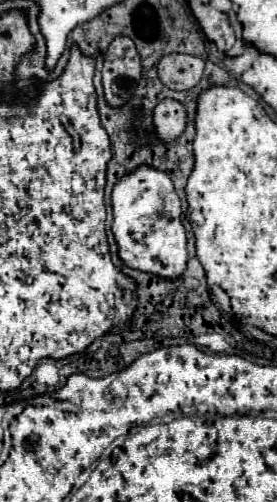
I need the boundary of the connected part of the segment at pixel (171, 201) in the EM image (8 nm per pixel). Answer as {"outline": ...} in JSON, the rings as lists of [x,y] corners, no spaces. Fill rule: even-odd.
{"outline":[[[137,167],[123,175],[111,195],[113,205],[113,237],[121,261],[137,271],[157,275],[161,279],[177,279],[187,267],[187,233],[181,223],[181,201],[171,177],[155,167]]]}

